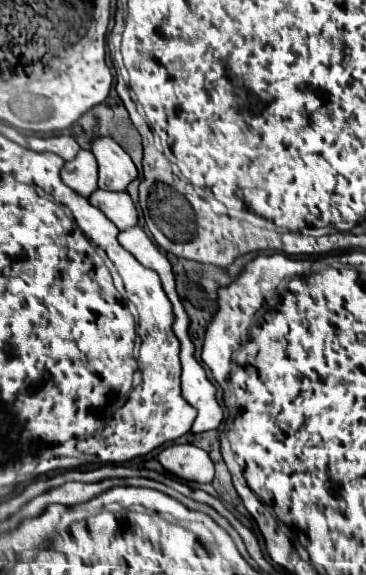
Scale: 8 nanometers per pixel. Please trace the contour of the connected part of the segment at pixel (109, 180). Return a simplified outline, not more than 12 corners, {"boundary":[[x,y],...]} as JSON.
{"boundary":[[111,137],[95,139],[99,187],[127,191],[139,171]]}

